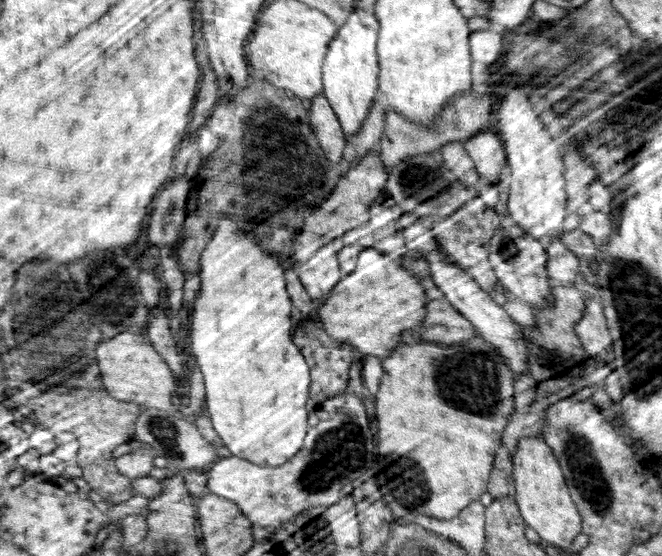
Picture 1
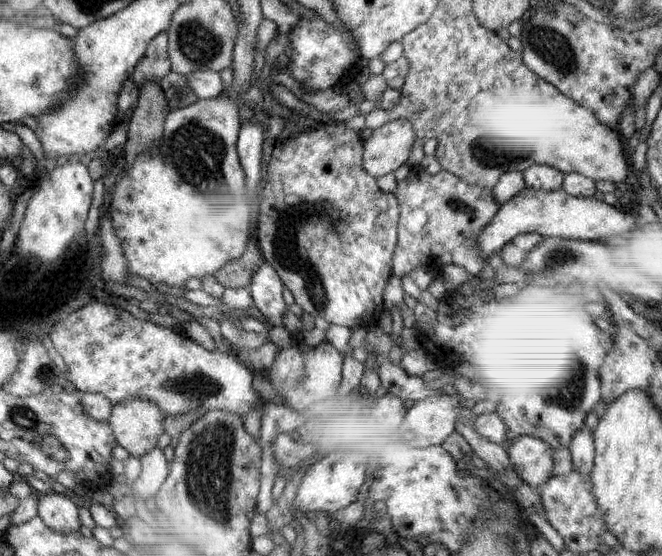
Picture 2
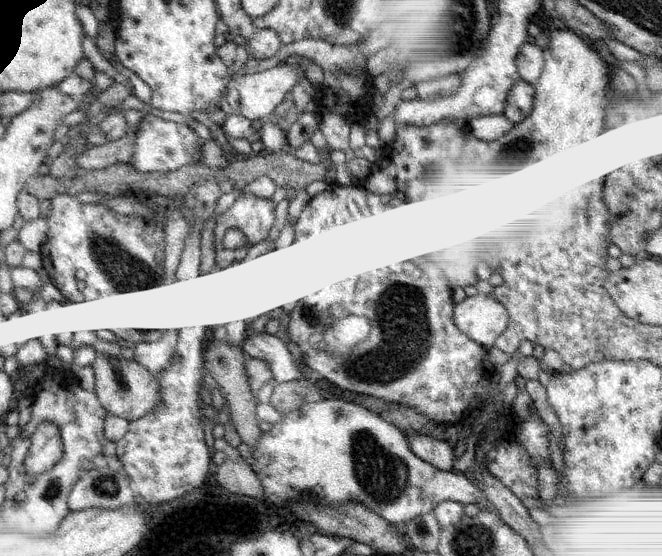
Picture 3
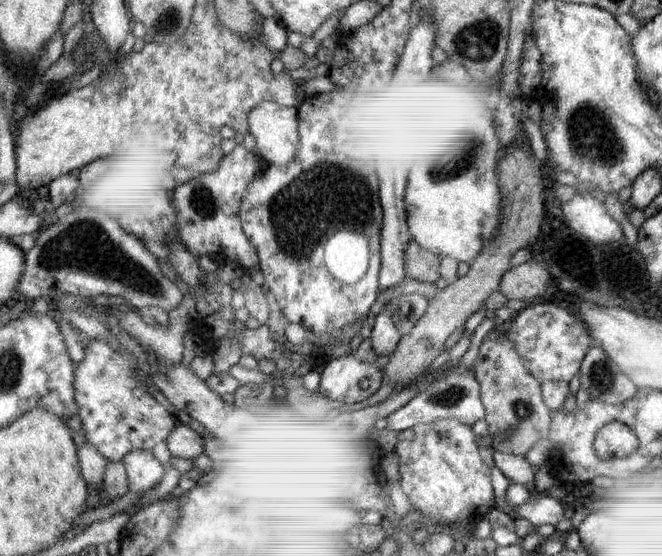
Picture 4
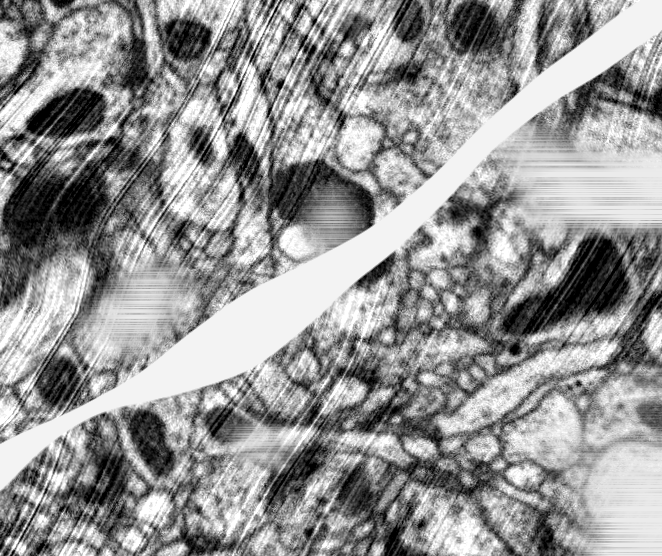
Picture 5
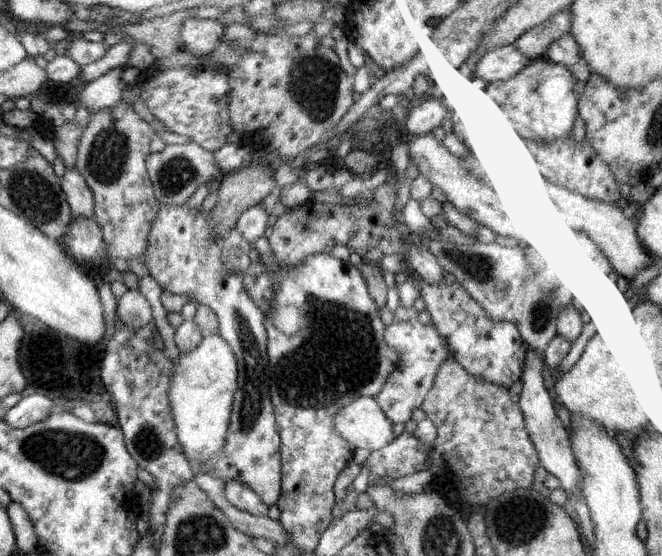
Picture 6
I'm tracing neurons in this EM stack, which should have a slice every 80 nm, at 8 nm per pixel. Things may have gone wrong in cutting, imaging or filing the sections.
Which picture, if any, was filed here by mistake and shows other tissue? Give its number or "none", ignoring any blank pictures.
1

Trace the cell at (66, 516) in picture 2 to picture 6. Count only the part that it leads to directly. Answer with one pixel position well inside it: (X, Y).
(0, 49)

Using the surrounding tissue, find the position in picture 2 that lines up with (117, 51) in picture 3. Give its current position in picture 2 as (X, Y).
(402, 540)

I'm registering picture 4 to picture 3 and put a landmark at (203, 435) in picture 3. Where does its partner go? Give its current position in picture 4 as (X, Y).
(506, 323)

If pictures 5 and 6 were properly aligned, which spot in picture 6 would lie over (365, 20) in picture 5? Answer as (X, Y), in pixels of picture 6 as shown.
(393, 544)

